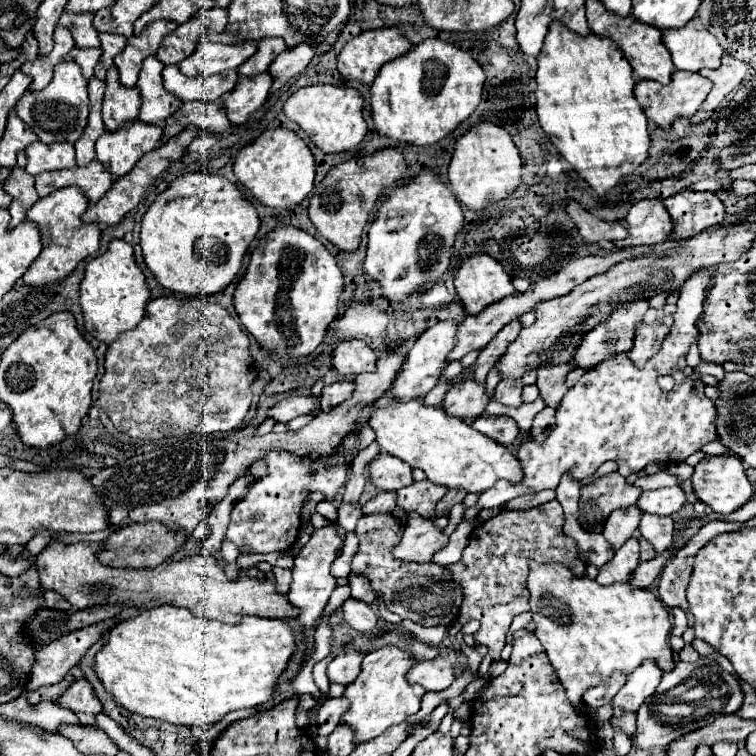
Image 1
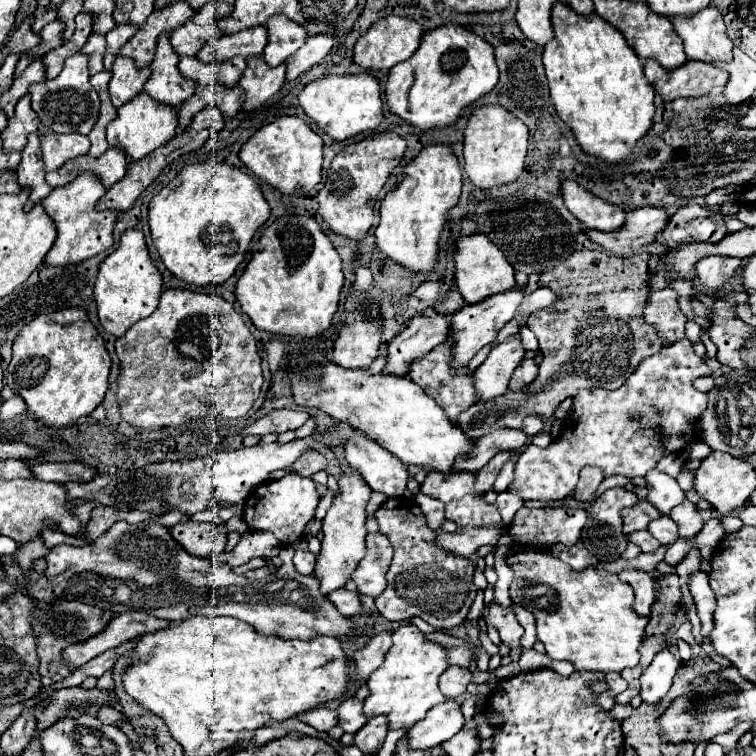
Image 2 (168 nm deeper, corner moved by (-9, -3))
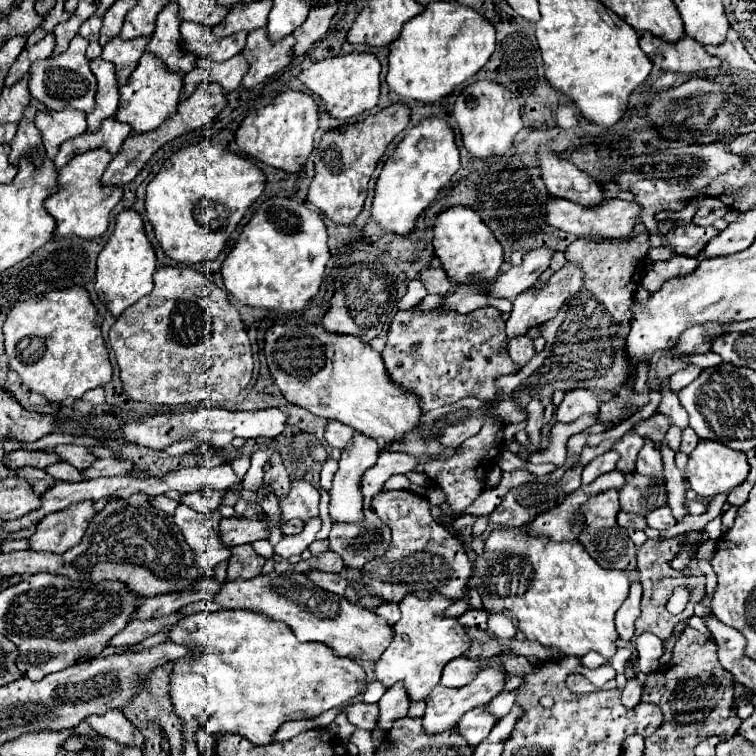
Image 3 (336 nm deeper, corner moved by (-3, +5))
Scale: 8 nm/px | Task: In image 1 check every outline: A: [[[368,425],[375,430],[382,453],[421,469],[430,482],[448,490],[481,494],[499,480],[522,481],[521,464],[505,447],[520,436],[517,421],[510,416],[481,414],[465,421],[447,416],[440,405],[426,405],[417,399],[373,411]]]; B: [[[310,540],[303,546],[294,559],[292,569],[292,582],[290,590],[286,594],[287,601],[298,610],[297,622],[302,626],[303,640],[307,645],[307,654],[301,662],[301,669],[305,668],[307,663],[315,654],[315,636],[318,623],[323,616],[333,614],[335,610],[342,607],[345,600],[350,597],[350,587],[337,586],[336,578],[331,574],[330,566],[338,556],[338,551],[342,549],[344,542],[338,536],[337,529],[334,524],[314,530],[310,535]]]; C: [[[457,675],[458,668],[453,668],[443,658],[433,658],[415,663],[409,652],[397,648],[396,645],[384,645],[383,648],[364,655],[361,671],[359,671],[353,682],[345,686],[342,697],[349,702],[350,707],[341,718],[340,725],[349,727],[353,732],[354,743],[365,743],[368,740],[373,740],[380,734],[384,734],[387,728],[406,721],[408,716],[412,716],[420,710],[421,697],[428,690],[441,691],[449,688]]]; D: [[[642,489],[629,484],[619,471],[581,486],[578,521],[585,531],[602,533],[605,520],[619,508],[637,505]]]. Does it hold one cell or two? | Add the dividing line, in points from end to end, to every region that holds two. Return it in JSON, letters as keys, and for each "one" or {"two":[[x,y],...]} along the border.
{"A":{"two":[[469,421],[478,431],[504,446]]},"B":{"two":[[337,586],[330,593],[324,605],[323,615]]},"C":{"two":[[416,663],[404,676],[412,684],[420,684],[427,690]]},"D":"one"}

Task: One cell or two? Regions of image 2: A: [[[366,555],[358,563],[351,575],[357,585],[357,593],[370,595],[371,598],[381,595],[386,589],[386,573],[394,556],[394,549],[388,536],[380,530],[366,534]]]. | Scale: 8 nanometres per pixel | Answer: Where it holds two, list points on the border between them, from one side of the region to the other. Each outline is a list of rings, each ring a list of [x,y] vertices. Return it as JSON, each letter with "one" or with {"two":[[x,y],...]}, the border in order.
{"A":"one"}

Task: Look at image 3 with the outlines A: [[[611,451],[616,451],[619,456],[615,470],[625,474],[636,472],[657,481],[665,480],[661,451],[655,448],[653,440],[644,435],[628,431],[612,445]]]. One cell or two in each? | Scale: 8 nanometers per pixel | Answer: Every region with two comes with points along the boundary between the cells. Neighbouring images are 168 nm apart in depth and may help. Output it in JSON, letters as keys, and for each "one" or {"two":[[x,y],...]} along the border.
{"A":{"two":[[645,438],[644,444],[636,455],[635,471]]}}

